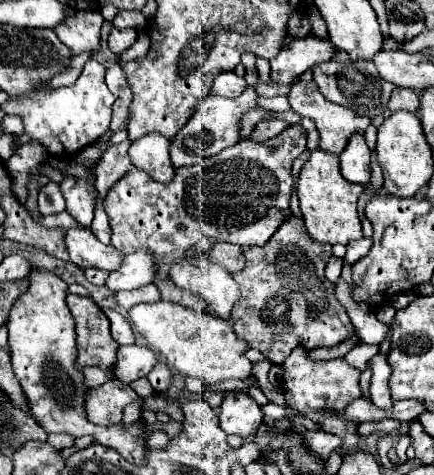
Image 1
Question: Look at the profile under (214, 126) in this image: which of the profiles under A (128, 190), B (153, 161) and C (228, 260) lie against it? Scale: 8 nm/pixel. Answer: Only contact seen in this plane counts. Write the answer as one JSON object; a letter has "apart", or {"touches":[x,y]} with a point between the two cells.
{"A":{"touches":[209,156]},"B":{"touches":[169,155]},"C":"apart"}

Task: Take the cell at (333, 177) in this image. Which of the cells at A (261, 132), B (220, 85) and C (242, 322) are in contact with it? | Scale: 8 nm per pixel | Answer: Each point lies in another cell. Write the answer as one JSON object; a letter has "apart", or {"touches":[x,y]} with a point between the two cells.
{"A":"apart","B":"apart","C":{"touches":[311,237]}}

